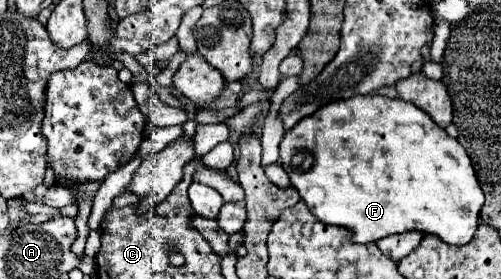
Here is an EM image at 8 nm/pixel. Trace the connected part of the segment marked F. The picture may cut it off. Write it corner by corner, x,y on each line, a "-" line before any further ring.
353,95
345,101
329,103
283,135
279,155
291,185
299,191
309,211
323,223
351,229
355,243
371,243
413,229
433,233
451,245
465,245
473,239
479,225
485,195
469,155
425,111
407,101
381,95

